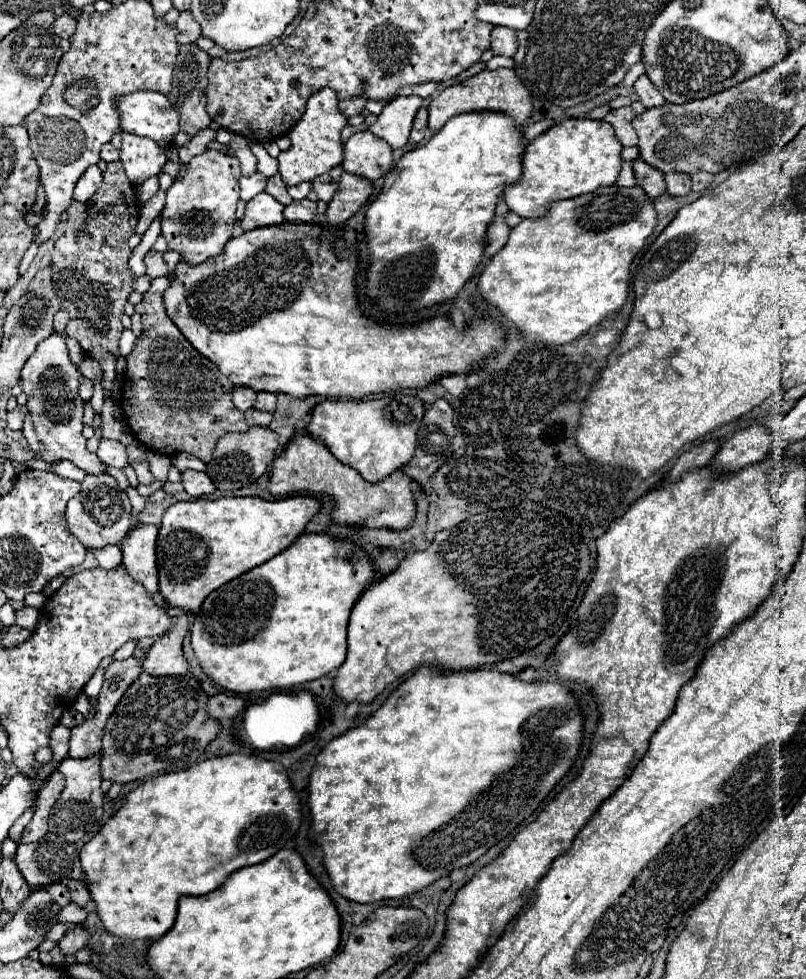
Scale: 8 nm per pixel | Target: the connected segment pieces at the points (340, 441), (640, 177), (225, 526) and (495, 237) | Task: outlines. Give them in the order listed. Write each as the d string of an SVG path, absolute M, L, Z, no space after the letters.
M390 393L370 401L322 401L312 409L306 431L326 443L340 463L354 467L368 483L380 483L412 459L422 415L424 403L404 393Z
M636 159L632 165L634 165L636 185L640 185L650 199L654 199L654 197L658 197L658 195L664 193L666 185L664 185L664 175L660 171L656 171L654 167L650 167L642 159Z
M308 495L280 501L220 497L170 505L162 517L156 545L160 595L170 607L196 613L214 589L290 547L318 509L320 503Z
M496 215L492 219L492 223L488 225L488 241L486 241L486 247L484 247L484 257L492 257L500 247L506 245L506 239L508 239L508 231L510 227L506 225L506 221Z

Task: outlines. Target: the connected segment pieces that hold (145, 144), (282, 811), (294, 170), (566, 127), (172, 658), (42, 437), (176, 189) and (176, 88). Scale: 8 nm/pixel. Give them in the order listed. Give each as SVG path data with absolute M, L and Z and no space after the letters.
M128 131L122 133L122 147L120 147L120 161L124 163L126 175L138 187L150 175L162 171L162 165L168 161L166 151L158 147L152 139L130 135Z
M244 753L212 757L184 771L146 779L124 797L122 807L80 849L84 881L106 931L124 939L164 935L174 925L180 895L210 893L234 871L262 863L278 849L290 847L302 821L298 803L280 763Z
M328 87L316 91L308 103L306 111L300 117L300 121L288 131L288 137L292 141L290 149L278 155L278 171L282 175L282 181L290 185L298 185L302 181L312 181L314 177L330 171L332 167L342 163L342 143L340 143L340 131L346 127L346 117L338 111L338 99L336 93Z
M564 119L526 145L526 151L522 155L522 177L516 183L506 185L504 201L520 217L540 217L544 215L546 205L550 201L570 199L584 193L592 193L598 187L614 185L622 165L620 151L622 151L622 145L614 137L614 129L608 123L594 121L594 119Z
M182 615L176 625L158 637L142 661L142 671L152 677L170 677L188 673L188 663L182 653L182 639L188 631L188 619Z
M54 333L42 343L38 343L34 355L22 367L22 387L24 393L30 397L26 407L28 415L24 421L24 437L36 457L44 461L68 459L76 467L84 469L86 473L102 473L102 461L86 449L86 439L82 437L82 413L84 401L80 399L80 369L70 361L70 353L66 347L66 335Z
M204 151L202 155L196 155L190 159L186 167L186 175L176 179L170 189L166 191L166 205L162 209L162 235L168 243L170 251L180 253L182 261L190 265L198 265L206 261L208 257L220 255L226 247L226 243L232 239L234 233L234 211L238 203L238 179L240 179L240 163L234 155L228 155L224 151Z
M186 43L186 45L180 45L180 51L178 51L178 59L176 59L176 65L174 65L174 83L172 83L172 91L168 95L170 103L174 103L174 107L178 107L180 111L180 129L184 133L188 133L190 137L194 133L198 133L200 129L208 127L210 125L210 117L206 113L206 99L204 99L204 89L206 89L206 71L208 71L208 65L210 65L210 55L200 49L196 43Z

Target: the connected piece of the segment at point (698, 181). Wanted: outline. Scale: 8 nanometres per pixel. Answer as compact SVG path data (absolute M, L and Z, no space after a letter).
M704 171L694 173L694 175L690 177L690 179L692 179L692 191L704 191L704 189L712 183L712 177L714 177L714 175L704 173Z

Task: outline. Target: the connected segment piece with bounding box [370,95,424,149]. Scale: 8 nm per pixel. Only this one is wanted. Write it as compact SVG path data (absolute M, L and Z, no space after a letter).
M418 95L394 97L378 115L378 121L370 127L370 131L376 137L384 139L392 149L404 147L410 137L414 115L422 105L424 105L424 99Z

